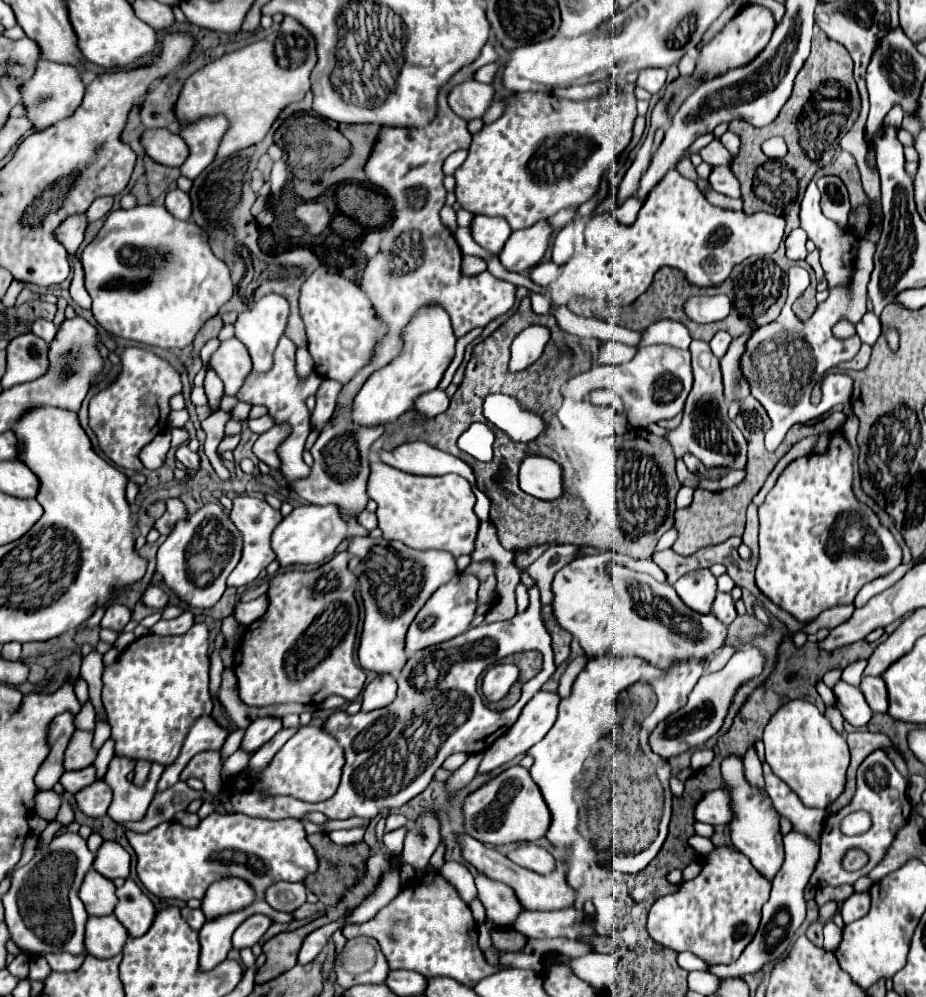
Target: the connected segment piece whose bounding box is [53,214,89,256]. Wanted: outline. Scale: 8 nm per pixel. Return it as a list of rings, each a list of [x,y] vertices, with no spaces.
[[[73,214],[73,216],[67,216],[57,228],[55,228],[55,240],[61,242],[67,252],[71,256],[75,256],[79,244],[83,242],[83,234],[85,234],[85,228],[89,226],[87,222],[87,214]]]

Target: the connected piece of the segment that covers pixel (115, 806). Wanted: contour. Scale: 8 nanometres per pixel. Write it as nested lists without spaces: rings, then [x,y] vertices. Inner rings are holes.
[[[113,758],[109,770],[105,774],[105,784],[113,792],[113,800],[109,804],[107,814],[115,822],[129,822],[129,820],[143,820],[147,808],[157,791],[157,783],[163,773],[164,766],[152,763],[147,782],[138,787],[127,779],[133,770],[135,760],[129,758]]]

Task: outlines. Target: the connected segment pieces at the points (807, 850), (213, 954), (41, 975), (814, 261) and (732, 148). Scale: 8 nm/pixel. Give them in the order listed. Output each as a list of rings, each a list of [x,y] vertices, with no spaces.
[[[791,830],[789,834],[783,836],[783,844],[785,844],[785,862],[783,862],[781,870],[777,872],[777,876],[773,878],[773,890],[771,890],[771,898],[763,906],[761,926],[759,926],[753,942],[739,956],[739,960],[735,960],[729,966],[719,964],[719,966],[711,966],[707,970],[711,974],[715,974],[717,978],[741,978],[745,974],[753,974],[753,972],[761,970],[761,966],[765,962],[779,960],[783,956],[783,952],[789,948],[791,938],[795,936],[797,928],[805,920],[803,892],[805,892],[805,886],[809,884],[813,868],[817,866],[817,860],[819,860],[819,842],[815,842],[813,838],[809,838],[797,830]]]
[[[255,900],[249,908],[237,910],[233,914],[217,916],[213,920],[207,920],[205,926],[199,932],[199,942],[201,942],[201,968],[211,970],[215,968],[221,960],[227,958],[227,952],[231,950],[231,936],[233,932],[241,926],[243,920],[247,920],[251,914],[261,912],[269,914],[275,918],[275,922],[291,922],[291,914],[285,912],[275,912],[265,900]]]
[[[38,956],[38,959],[31,959],[29,961],[29,975],[31,980],[44,981],[45,978],[50,974],[51,968],[45,958]]]
[[[817,248],[807,256],[807,262],[811,264],[811,268],[815,270],[815,274],[817,274],[817,282],[819,282],[819,290],[823,288],[821,284],[825,284],[825,276],[823,276],[823,268],[821,268],[821,262],[819,262],[819,252],[817,252]]]
[[[725,132],[725,134],[719,138],[719,142],[729,150],[731,156],[735,156],[735,154],[739,152],[739,138],[737,138],[733,132]]]

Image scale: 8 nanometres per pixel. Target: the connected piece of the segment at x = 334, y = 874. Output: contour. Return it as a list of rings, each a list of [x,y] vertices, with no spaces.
[[[311,834],[309,838],[309,844],[313,846],[313,850],[317,852],[317,860],[319,860],[319,868],[317,872],[309,874],[305,878],[305,886],[307,890],[311,890],[325,906],[335,906],[343,892],[347,888],[351,888],[357,878],[363,874],[365,870],[365,862],[367,862],[367,856],[369,856],[369,846],[365,842],[359,842],[359,844],[353,844],[353,846],[337,846],[329,840],[327,834]]]

